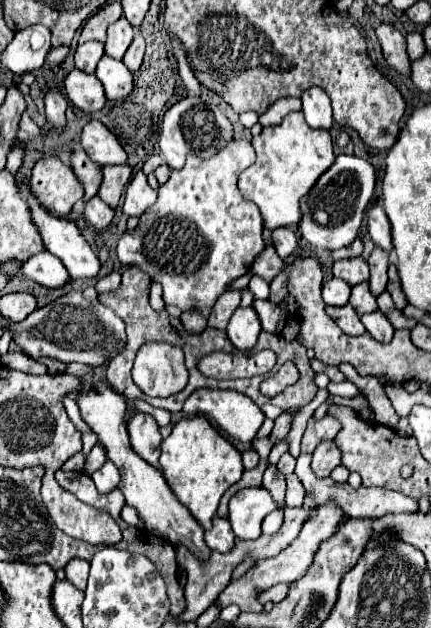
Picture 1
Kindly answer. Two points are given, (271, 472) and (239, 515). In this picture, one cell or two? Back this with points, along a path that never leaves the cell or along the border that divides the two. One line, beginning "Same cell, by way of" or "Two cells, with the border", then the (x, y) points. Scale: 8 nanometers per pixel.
Two cells, with the border (262, 486), (264, 486), (270, 492), (272, 499), (275, 499), (279, 503), (279, 508)

